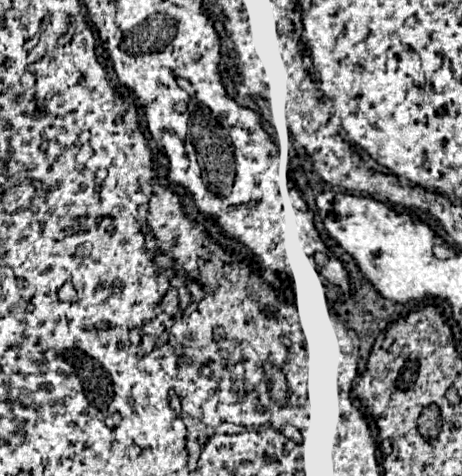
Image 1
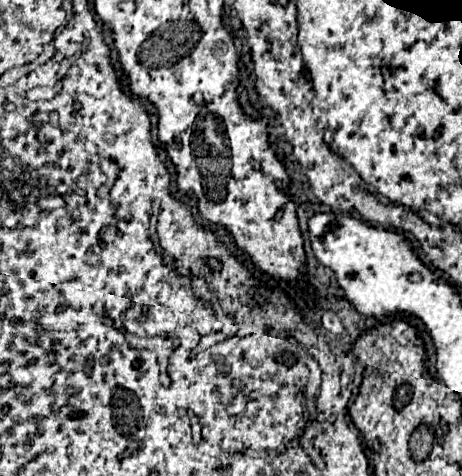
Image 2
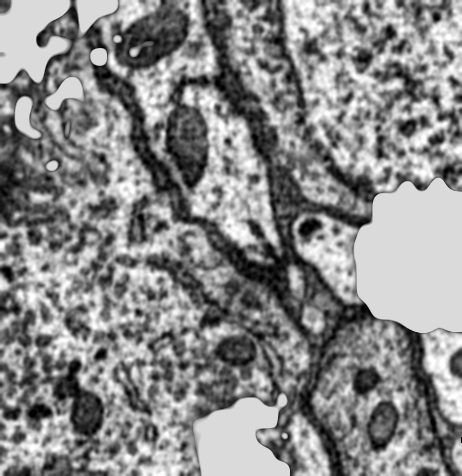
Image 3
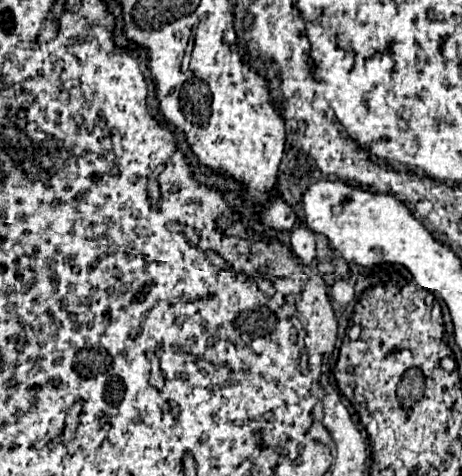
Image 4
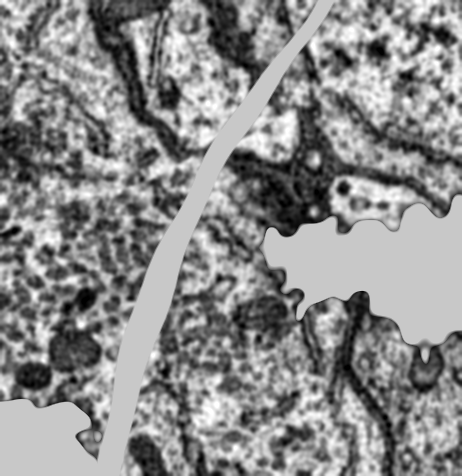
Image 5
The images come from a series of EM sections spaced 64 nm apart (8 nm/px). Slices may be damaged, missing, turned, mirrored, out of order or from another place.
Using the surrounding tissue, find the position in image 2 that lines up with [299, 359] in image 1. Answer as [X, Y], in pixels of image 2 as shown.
[322, 385]

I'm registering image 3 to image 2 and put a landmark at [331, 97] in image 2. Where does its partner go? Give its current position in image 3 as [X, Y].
[308, 97]

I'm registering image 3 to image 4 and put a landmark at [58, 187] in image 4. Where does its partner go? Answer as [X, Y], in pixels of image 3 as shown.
[49, 216]

